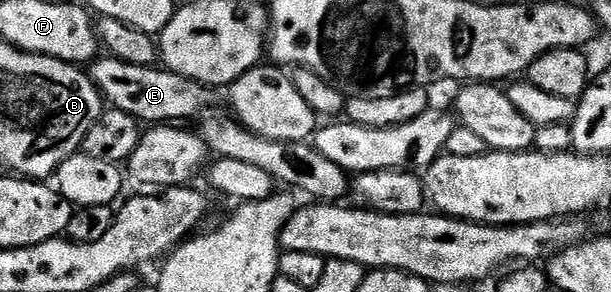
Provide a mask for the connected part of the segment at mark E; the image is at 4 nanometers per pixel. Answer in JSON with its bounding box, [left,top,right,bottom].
[87,56,216,124]

